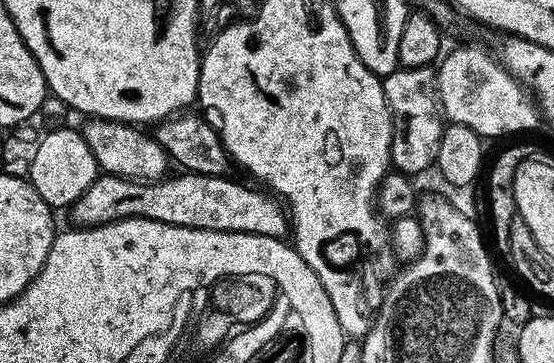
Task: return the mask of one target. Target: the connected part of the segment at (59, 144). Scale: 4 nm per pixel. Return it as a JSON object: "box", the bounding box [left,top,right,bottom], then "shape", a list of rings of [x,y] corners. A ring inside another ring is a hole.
{"box":[27,127,99,210],"shape":[[[75,127],[57,128],[54,132],[45,132],[39,142],[39,150],[30,163],[27,179],[34,190],[49,203],[54,210],[68,209],[70,205],[99,177],[99,167],[91,146],[82,133]]]}

